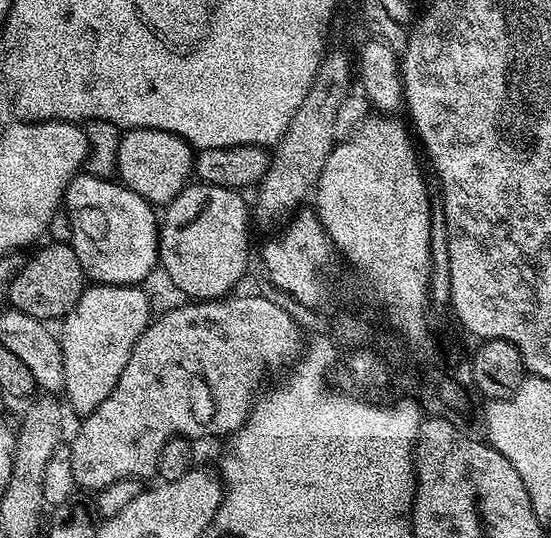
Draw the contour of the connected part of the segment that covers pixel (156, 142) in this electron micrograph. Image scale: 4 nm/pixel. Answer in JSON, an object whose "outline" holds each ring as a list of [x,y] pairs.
{"outline":[[[130,129],[118,143],[116,172],[126,188],[136,192],[151,206],[166,207],[186,188],[193,176],[194,150],[177,133],[157,129]]]}

